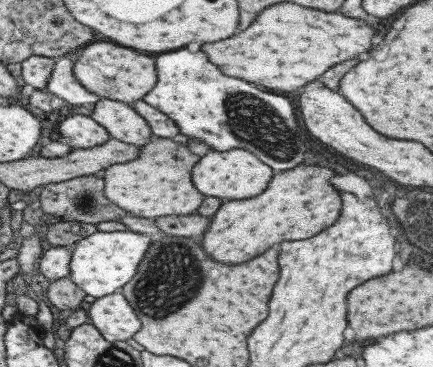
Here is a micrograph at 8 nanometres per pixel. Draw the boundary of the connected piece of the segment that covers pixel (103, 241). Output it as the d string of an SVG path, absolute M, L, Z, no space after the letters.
M98 231L71 245L68 277L91 297L103 297L121 289L137 270L145 249L149 246L149 237L131 231Z

